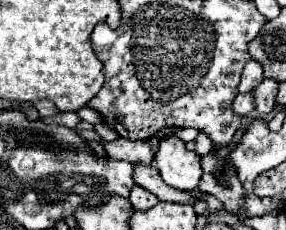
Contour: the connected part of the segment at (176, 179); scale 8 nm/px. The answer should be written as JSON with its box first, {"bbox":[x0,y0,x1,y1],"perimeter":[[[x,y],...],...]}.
{"bbox":[153,135,201,191],"perimeter":[[[173,135],[161,141],[153,165],[159,169],[163,181],[175,189],[193,191],[201,181],[199,155],[187,151],[185,143]]]}

